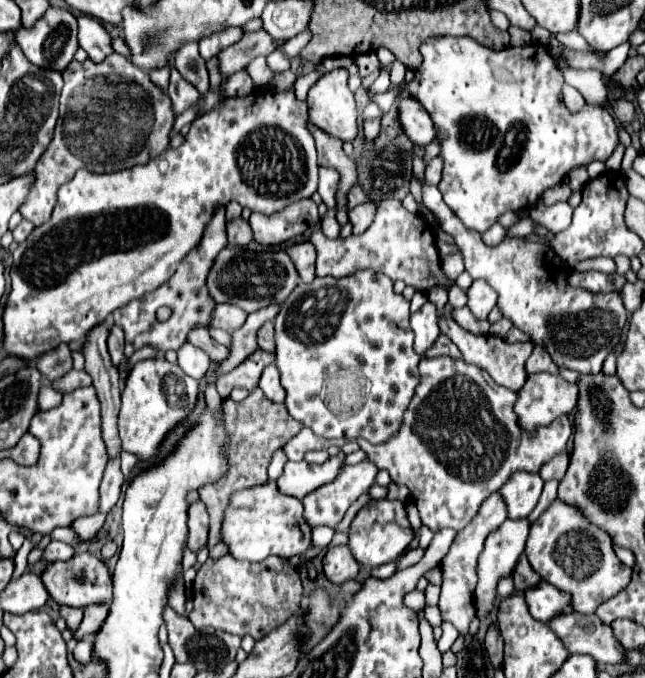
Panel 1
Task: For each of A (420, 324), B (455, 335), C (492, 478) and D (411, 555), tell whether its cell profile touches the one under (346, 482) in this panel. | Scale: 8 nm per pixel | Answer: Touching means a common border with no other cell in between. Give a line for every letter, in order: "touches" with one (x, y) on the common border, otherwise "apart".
A: apart
B: apart
C: touches (373, 463)
D: apart

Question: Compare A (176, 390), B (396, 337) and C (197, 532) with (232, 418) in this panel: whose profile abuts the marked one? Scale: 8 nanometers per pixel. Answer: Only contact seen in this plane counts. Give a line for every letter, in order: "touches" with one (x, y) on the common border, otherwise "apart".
A: apart
B: touches (292, 415)
C: touches (207, 513)

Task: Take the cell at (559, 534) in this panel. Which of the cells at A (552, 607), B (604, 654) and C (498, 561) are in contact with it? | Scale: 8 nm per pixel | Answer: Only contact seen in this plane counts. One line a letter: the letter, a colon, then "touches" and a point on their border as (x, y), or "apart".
A: touches (559, 589)
B: touches (582, 613)
C: touches (527, 537)

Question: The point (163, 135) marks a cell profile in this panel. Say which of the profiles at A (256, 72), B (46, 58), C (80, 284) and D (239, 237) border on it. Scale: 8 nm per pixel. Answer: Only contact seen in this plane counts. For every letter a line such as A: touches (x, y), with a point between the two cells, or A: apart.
A: apart
B: touches (67, 65)
C: touches (96, 172)
D: apart

